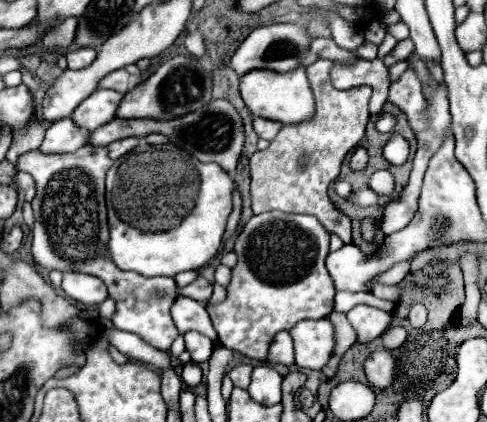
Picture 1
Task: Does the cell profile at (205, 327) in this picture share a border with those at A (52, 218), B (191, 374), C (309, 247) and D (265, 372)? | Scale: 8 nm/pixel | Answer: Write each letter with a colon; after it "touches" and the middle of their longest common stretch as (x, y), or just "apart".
A: touches (171, 315)
B: apart
C: touches (212, 324)
D: apart

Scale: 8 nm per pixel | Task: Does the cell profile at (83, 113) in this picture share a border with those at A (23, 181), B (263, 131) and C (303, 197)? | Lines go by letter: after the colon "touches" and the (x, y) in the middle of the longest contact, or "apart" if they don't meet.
A: apart
B: apart
C: apart

